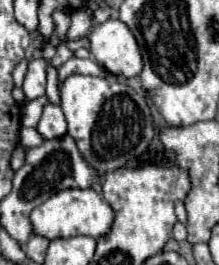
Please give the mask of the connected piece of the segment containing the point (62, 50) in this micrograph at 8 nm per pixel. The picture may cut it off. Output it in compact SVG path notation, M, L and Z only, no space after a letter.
M61 42L59 46L57 46L57 54L53 56L53 60L51 60L51 64L57 68L57 66L61 66L61 62L65 62L65 60L69 60L73 56L73 50L65 44L65 42Z

